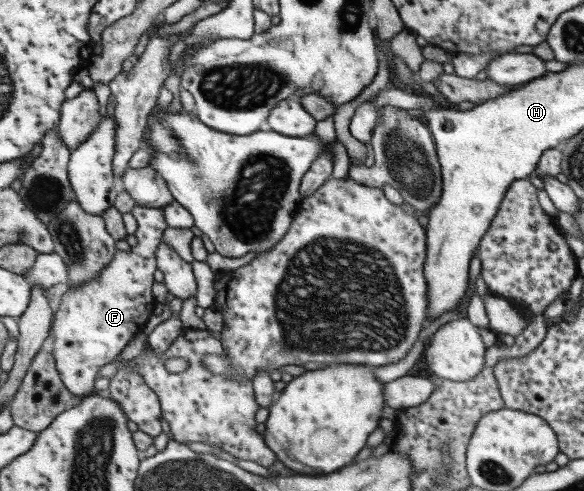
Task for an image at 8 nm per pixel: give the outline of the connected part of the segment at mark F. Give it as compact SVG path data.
M137 205L131 212L137 220L137 245L129 252L117 252L104 272L84 285L68 289L52 331L54 358L63 382L79 397L93 393L99 370L113 363L125 346L145 328L155 310L153 284L157 272L157 249L168 228L164 210Z

